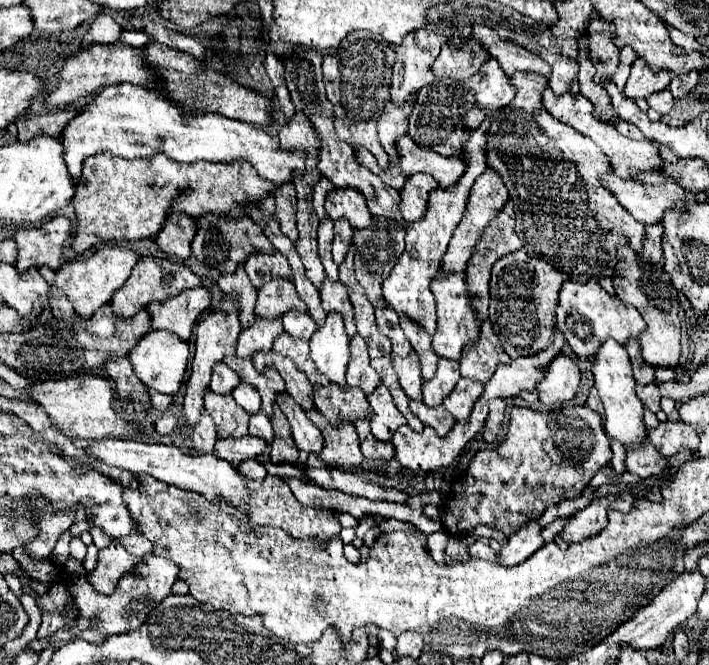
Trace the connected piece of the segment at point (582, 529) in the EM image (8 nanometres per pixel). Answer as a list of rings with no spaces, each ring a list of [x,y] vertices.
[[[601,497],[601,499],[593,499],[589,507],[585,507],[583,511],[577,511],[565,525],[561,537],[567,543],[573,541],[583,541],[591,535],[597,535],[599,531],[603,531],[605,521],[607,521],[607,509],[617,507],[615,505],[615,497]]]

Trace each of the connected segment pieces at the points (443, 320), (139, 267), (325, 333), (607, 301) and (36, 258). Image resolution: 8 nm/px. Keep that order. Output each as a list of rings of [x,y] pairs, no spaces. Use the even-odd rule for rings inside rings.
[[[439,271],[439,275],[431,283],[431,291],[437,303],[437,333],[433,337],[433,349],[441,359],[459,361],[463,349],[473,347],[475,339],[479,339],[479,323],[469,305],[469,297],[465,295],[467,293],[465,273],[455,273],[451,277],[445,277],[445,273]]]
[[[141,257],[139,263],[133,267],[133,273],[127,279],[127,283],[113,295],[111,307],[121,319],[127,319],[131,315],[137,315],[141,309],[145,309],[153,301],[163,301],[163,299],[175,297],[181,291],[193,289],[199,285],[201,285],[201,279],[189,267],[185,267],[177,261],[157,259],[157,257]]]
[[[327,315],[325,325],[309,341],[311,359],[317,369],[335,385],[345,387],[345,371],[349,363],[349,337],[343,327],[341,315]]]
[[[593,279],[587,283],[577,283],[577,281],[563,283],[563,287],[559,291],[557,325],[559,325],[561,333],[565,335],[573,353],[583,359],[593,355],[607,337],[613,337],[617,343],[625,345],[627,339],[631,339],[631,337],[637,339],[639,333],[645,331],[645,321],[639,315],[639,311],[635,311],[635,307],[619,301],[617,297],[609,295]]]
[[[53,217],[51,221],[39,225],[39,227],[15,231],[13,241],[17,243],[17,261],[15,261],[17,271],[27,271],[31,267],[43,267],[43,265],[47,265],[49,269],[55,269],[55,267],[63,265],[65,261],[61,255],[61,247],[67,237],[69,237],[69,219],[67,217]]]

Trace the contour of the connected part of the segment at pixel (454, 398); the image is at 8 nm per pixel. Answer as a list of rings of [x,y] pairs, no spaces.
[[[459,379],[455,391],[451,391],[451,395],[443,401],[443,407],[459,423],[467,423],[467,415],[471,415],[471,407],[475,405],[475,399],[479,399],[481,393],[483,393],[483,385],[473,383],[469,379]]]

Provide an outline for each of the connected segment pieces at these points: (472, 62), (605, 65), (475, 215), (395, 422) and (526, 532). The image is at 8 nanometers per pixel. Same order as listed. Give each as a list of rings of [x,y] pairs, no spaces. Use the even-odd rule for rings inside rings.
[[[463,43],[463,47],[443,45],[439,57],[431,65],[431,71],[435,73],[435,77],[463,81],[473,77],[487,59],[487,49],[479,47],[479,43]]]
[[[593,21],[597,23],[599,31],[597,35],[593,37],[593,33],[589,33],[591,37],[591,63],[595,65],[597,73],[593,77],[595,83],[603,83],[603,79],[609,79],[615,71],[617,71],[617,65],[619,65],[619,49],[613,45],[613,25],[607,23],[607,21]]]
[[[485,169],[483,175],[479,175],[475,185],[471,187],[471,195],[467,199],[467,207],[465,207],[463,219],[459,221],[459,225],[457,225],[457,229],[453,233],[453,239],[449,243],[449,249],[447,249],[445,257],[443,257],[443,269],[445,271],[465,271],[465,267],[469,263],[469,257],[473,253],[473,245],[477,243],[477,239],[485,231],[487,223],[503,209],[507,199],[509,199],[509,193],[507,193],[507,187],[501,181],[501,177],[495,171]]]
[[[379,385],[373,395],[367,397],[371,409],[375,411],[375,415],[371,417],[371,433],[375,439],[379,441],[389,441],[391,435],[405,425],[403,415],[397,411],[395,403],[391,403],[391,395],[387,391],[387,387]]]
[[[527,521],[517,533],[509,537],[507,547],[499,551],[499,563],[501,565],[519,565],[523,559],[529,559],[539,547],[543,547],[543,537],[541,537],[543,527],[537,521]]]

